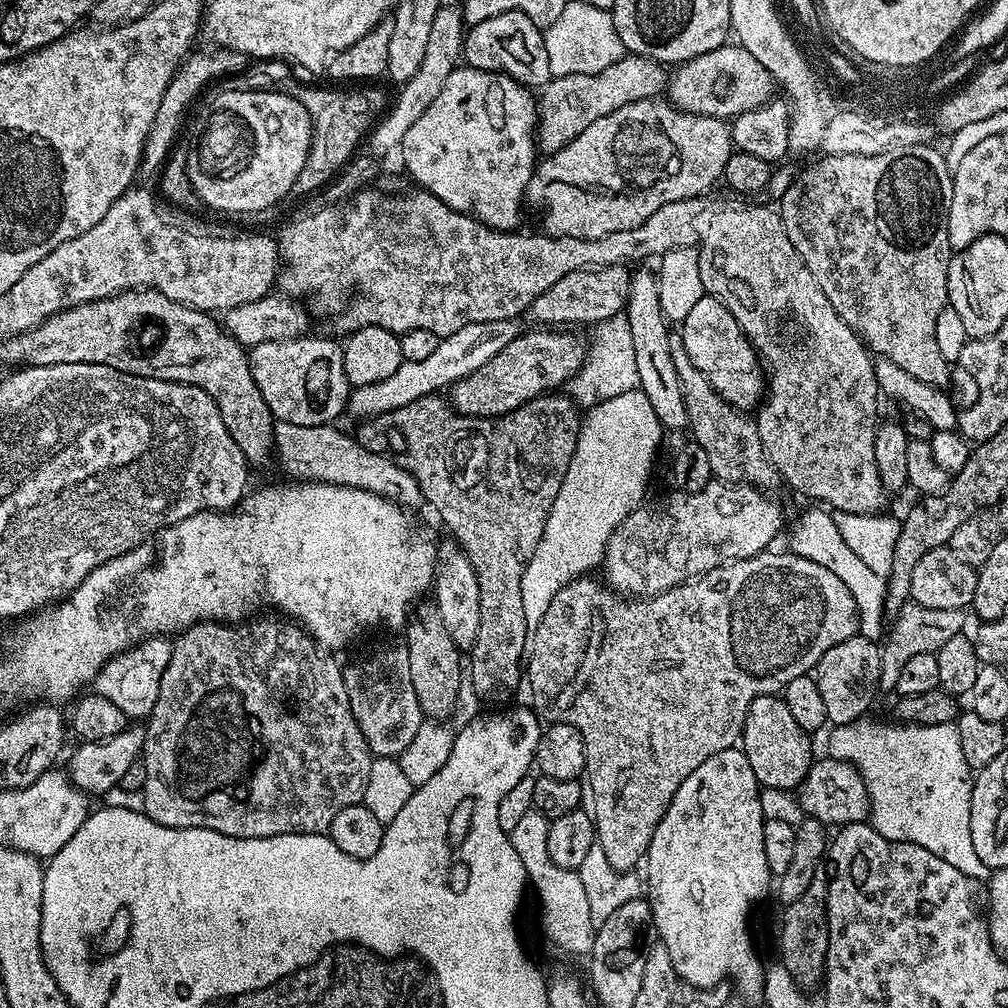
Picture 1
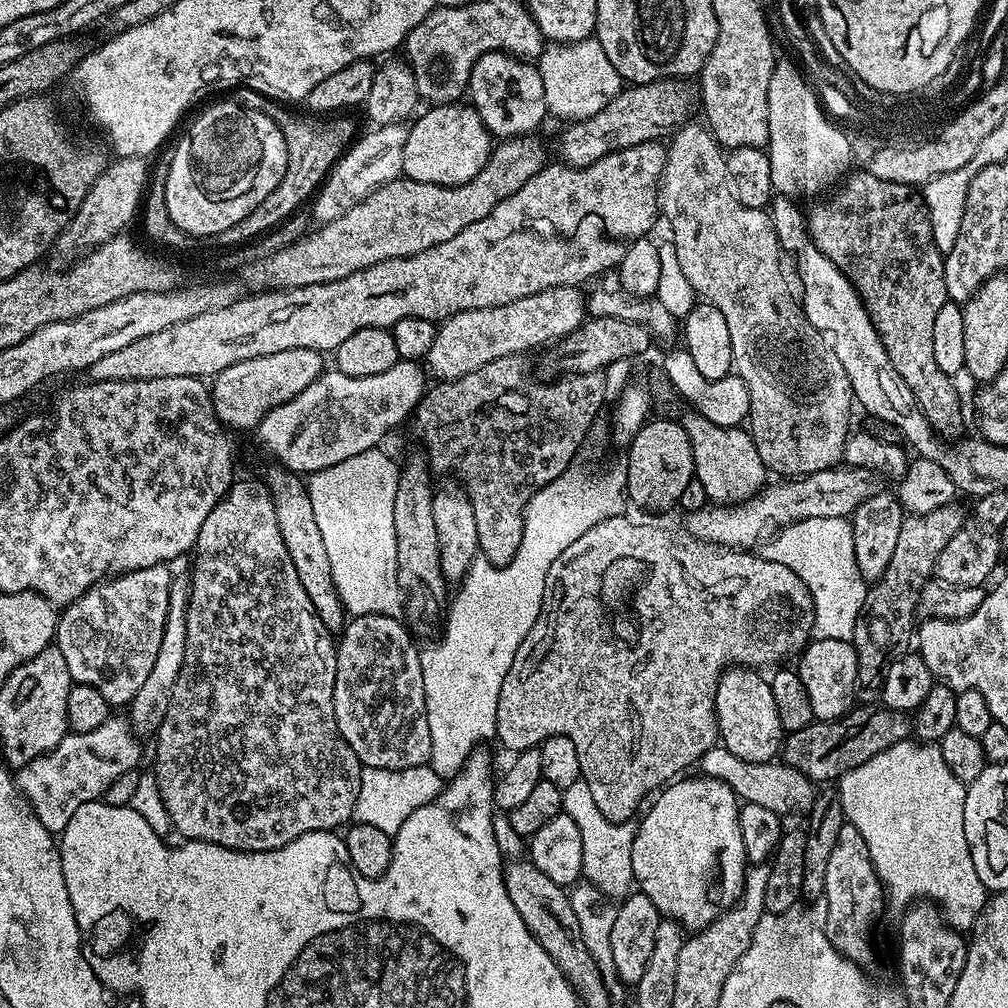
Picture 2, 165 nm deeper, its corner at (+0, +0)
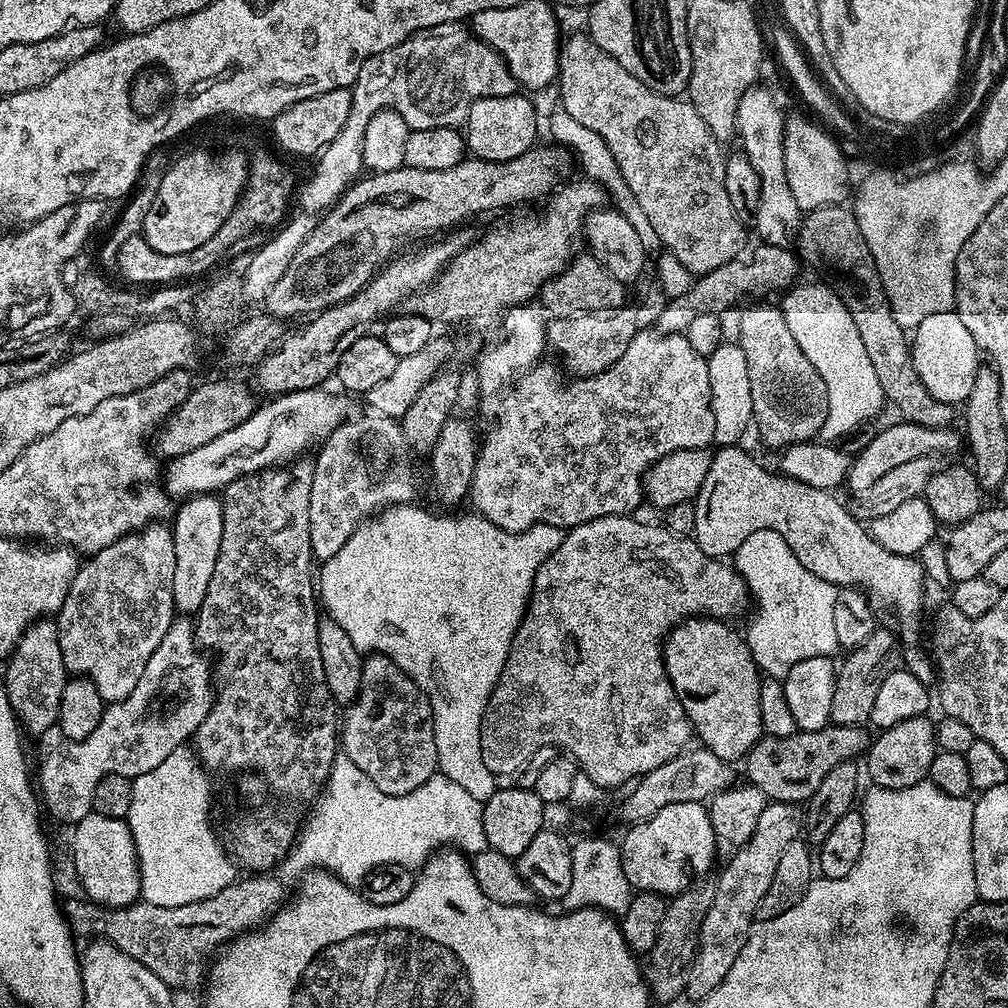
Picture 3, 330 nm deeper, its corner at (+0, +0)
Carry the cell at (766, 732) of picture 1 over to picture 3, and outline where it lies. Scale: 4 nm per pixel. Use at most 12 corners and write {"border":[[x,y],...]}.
{"border":[[692,616],[664,665],[695,739],[729,762],[764,736],[747,639]]}

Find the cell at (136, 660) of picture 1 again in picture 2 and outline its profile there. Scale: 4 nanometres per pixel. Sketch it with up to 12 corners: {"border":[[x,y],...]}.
{"border":[[168,564],[105,578],[59,613],[75,683],[131,705],[162,646]]}

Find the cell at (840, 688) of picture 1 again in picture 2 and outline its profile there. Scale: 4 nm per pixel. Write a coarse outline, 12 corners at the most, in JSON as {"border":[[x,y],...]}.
{"border":[[813,639],[798,671],[817,721],[847,716],[856,700],[851,640]]}

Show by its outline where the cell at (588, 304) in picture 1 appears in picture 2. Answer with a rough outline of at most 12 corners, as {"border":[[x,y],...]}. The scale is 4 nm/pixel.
{"border":[[554,286],[437,327],[426,368],[457,380],[559,342],[585,293]]}

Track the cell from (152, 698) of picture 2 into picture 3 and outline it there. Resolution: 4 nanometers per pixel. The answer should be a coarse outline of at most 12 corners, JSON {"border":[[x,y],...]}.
{"border":[[216,494],[175,509],[174,602],[195,614],[222,546]]}

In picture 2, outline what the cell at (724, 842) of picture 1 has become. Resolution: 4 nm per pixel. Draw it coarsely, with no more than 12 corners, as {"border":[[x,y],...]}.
{"border":[[705,775],[639,817],[632,879],[661,917],[705,928],[748,864],[741,801]]}

